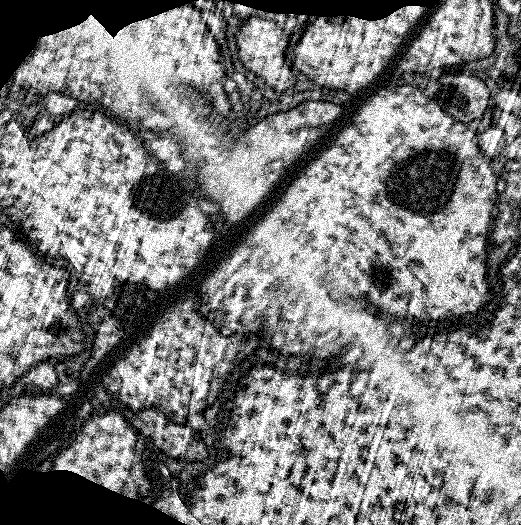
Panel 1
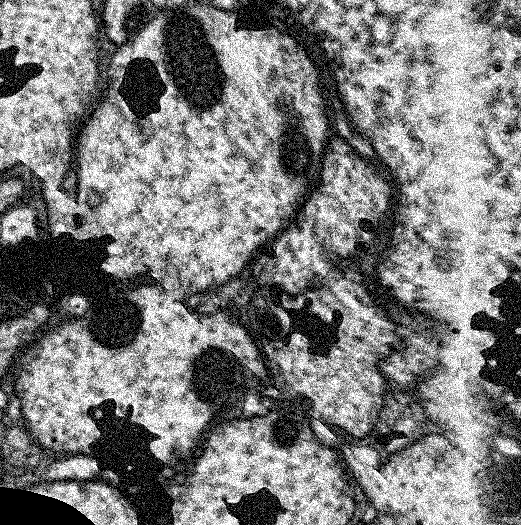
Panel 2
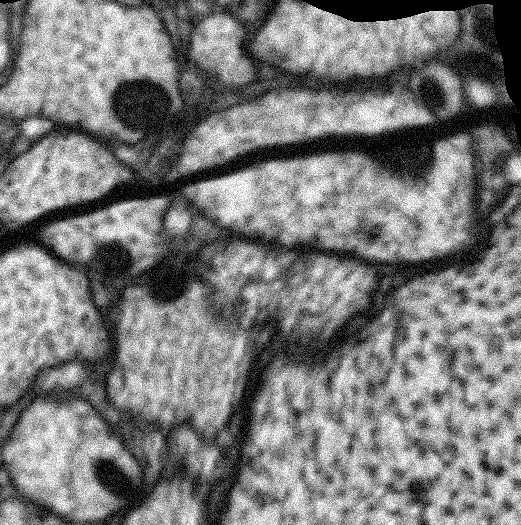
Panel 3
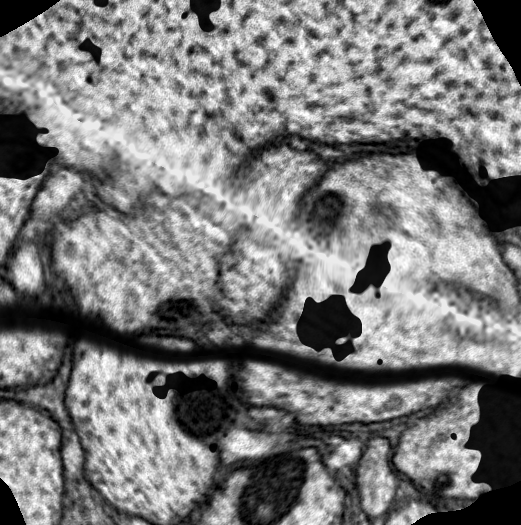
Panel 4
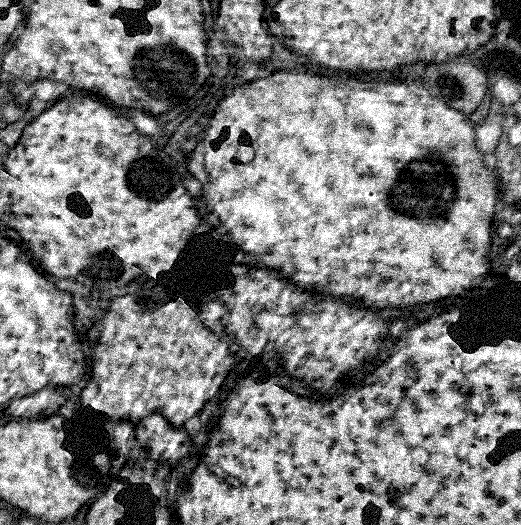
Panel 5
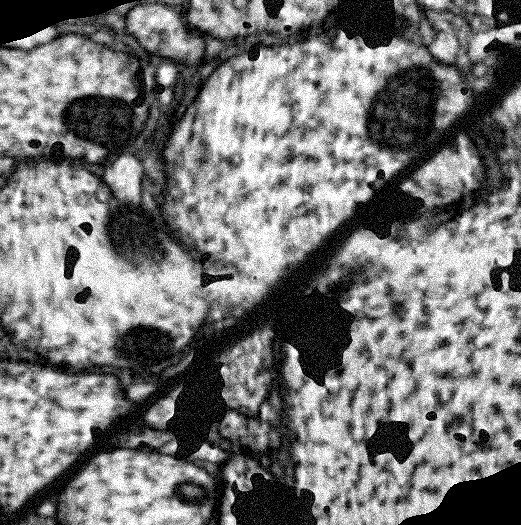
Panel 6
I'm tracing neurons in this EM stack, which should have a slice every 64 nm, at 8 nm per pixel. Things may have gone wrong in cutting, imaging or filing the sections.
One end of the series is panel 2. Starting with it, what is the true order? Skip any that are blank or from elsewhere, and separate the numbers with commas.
2, 4, 6, 1, 3, 5

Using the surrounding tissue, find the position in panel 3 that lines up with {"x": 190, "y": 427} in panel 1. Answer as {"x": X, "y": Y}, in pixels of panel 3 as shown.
{"x": 218, "y": 440}

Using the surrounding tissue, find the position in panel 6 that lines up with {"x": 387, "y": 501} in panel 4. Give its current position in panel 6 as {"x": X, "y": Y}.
{"x": 150, "y": 6}

